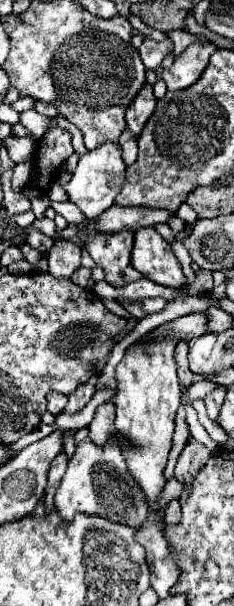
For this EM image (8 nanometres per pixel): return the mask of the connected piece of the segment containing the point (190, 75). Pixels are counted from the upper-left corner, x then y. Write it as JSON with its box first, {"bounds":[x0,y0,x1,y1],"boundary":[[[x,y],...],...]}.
{"bounds":[161,42,217,90],"boundary":[[[193,42],[189,44],[171,64],[171,68],[161,72],[161,78],[167,84],[167,90],[183,90],[195,84],[203,70],[209,64],[209,56],[217,50],[215,44],[201,44]]]}

